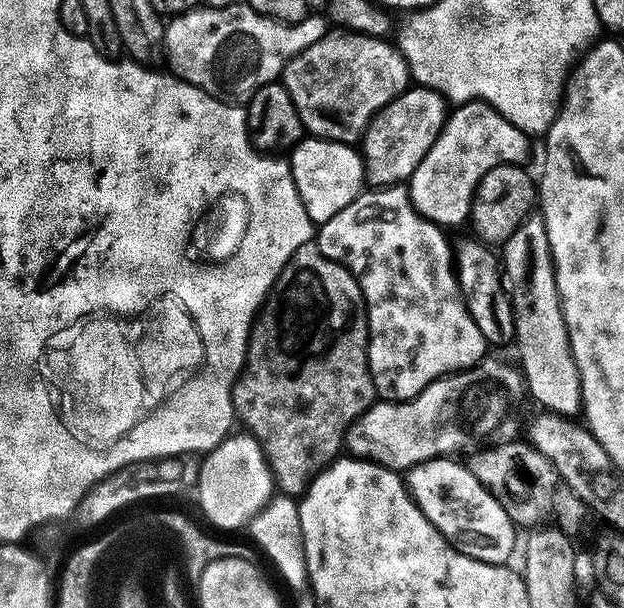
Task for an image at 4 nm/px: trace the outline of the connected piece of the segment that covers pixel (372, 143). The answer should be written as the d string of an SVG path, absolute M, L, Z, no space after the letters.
M413 85L370 119L359 139L359 154L364 160L364 178L370 188L401 185L413 176L419 161L445 126L445 107L446 100L439 92Z

